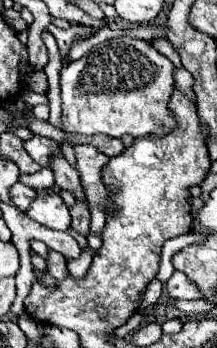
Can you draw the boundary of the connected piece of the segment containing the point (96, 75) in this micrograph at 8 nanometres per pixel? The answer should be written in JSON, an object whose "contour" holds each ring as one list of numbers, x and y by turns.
{"contour":[[117,37,93,47,87,55,71,61,61,71,61,125,67,133,109,135,109,137,145,137,173,133,177,119,169,113,173,93,173,63,157,53,147,41]]}

